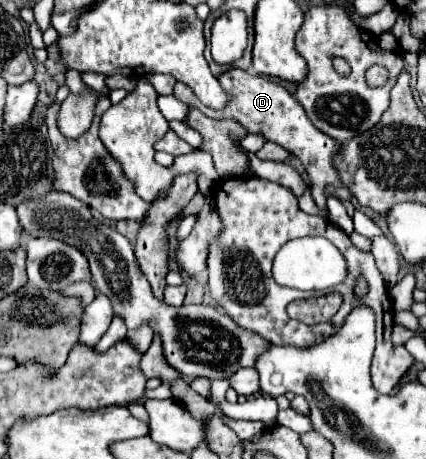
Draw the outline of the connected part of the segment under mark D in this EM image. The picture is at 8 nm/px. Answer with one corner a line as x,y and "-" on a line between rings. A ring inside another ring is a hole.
231,68
231,70
223,72
223,74
219,74
217,80
219,80
221,88
231,96
231,100
227,102
227,108
223,108
223,110
213,110
213,108
203,106
201,100
183,82
175,84
173,96
177,100
181,100
183,104
199,108
209,118
235,118
239,124
243,124
247,128
247,132
263,134
267,140
271,140
271,142
283,146
285,150
289,150
291,154
295,154
303,162
303,166
307,168
315,202
319,206
325,206
325,186
333,184
333,186
341,188
337,172
331,166
331,156
339,148
339,142
335,142
333,138
329,138
327,134
317,130
311,124
311,120
307,118
305,110
295,102
295,98
281,84
277,84
273,80
267,80
267,78
259,76
259,74
251,76
249,72
239,70
239,68

